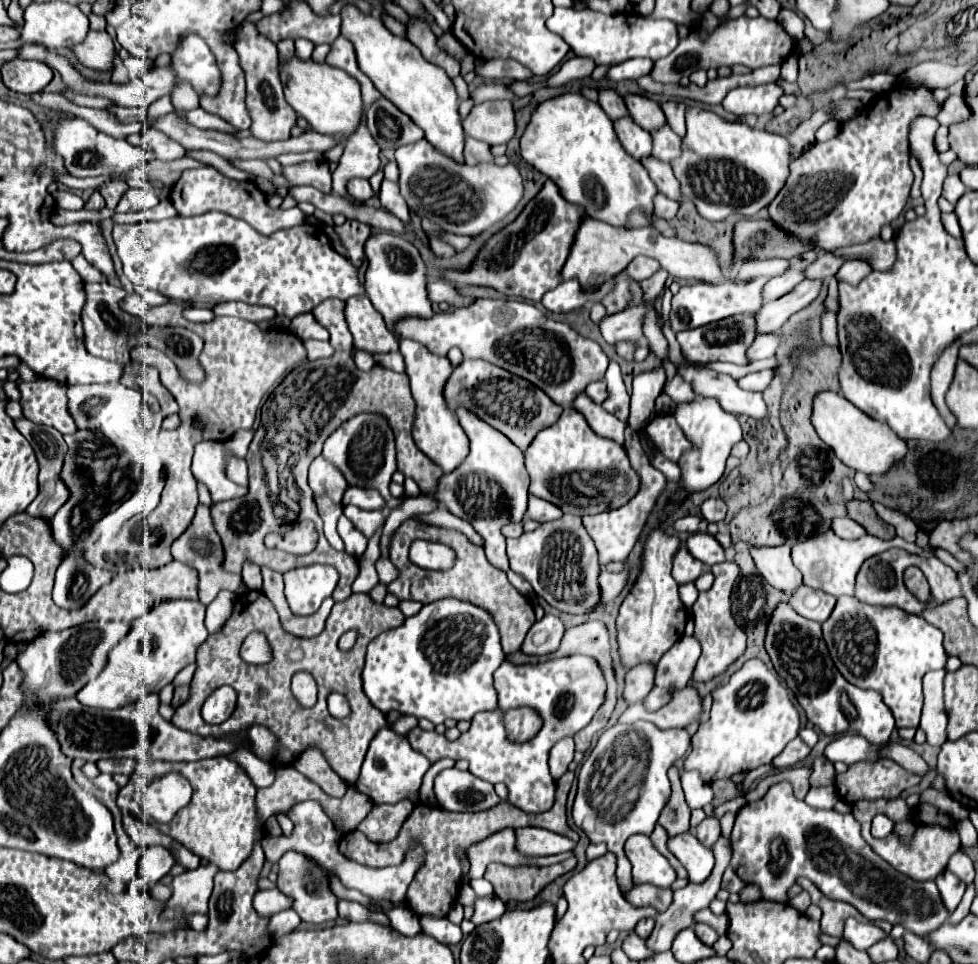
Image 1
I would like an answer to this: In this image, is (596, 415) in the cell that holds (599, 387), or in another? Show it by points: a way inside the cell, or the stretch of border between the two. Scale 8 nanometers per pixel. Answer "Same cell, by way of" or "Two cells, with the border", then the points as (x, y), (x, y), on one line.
Two cells, with the border (585, 393), (587, 394), (587, 396), (589, 396), (589, 398), (591, 398), (591, 400), (593, 400), (593, 402), (603, 405)

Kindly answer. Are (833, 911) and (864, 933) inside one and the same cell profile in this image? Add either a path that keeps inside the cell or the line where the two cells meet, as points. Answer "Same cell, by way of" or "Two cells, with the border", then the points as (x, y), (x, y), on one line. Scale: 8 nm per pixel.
Two cells, with the border (843, 937), (845, 922), (850, 917), (856, 918), (859, 922), (862, 923), (867, 923), (868, 921)

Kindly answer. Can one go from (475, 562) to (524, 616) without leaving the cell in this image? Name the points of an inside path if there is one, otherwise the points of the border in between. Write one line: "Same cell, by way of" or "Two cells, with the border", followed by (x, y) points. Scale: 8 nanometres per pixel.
Same cell, by way of (495, 593)

